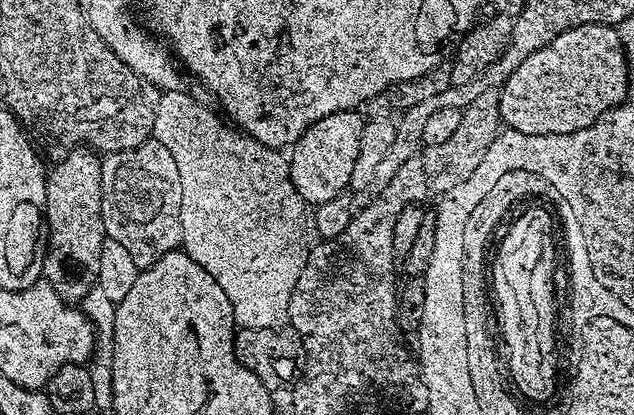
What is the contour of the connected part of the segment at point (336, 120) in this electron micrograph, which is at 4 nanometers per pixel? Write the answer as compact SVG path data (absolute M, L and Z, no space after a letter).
M354 109L338 111L318 119L291 146L290 179L300 198L309 206L315 207L334 199L350 186L350 175L354 175L354 162L358 160L358 147L362 144L363 116Z

